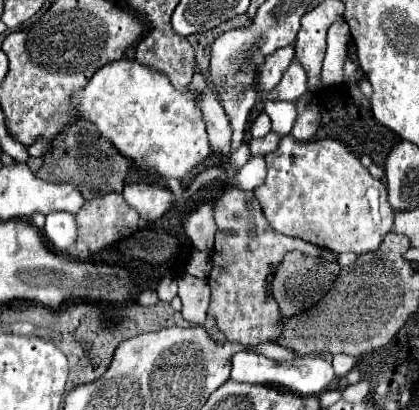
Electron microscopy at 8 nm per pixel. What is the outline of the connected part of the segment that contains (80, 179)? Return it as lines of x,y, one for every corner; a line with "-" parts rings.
79,120
71,124
59,140
53,144
53,154
43,158
43,166
37,172
37,178
47,180
47,182
69,182
75,188
79,188
81,196
85,200
105,196
111,192
121,194
125,186
125,176
129,172
131,162
123,158
101,134
97,134
95,126
91,122

